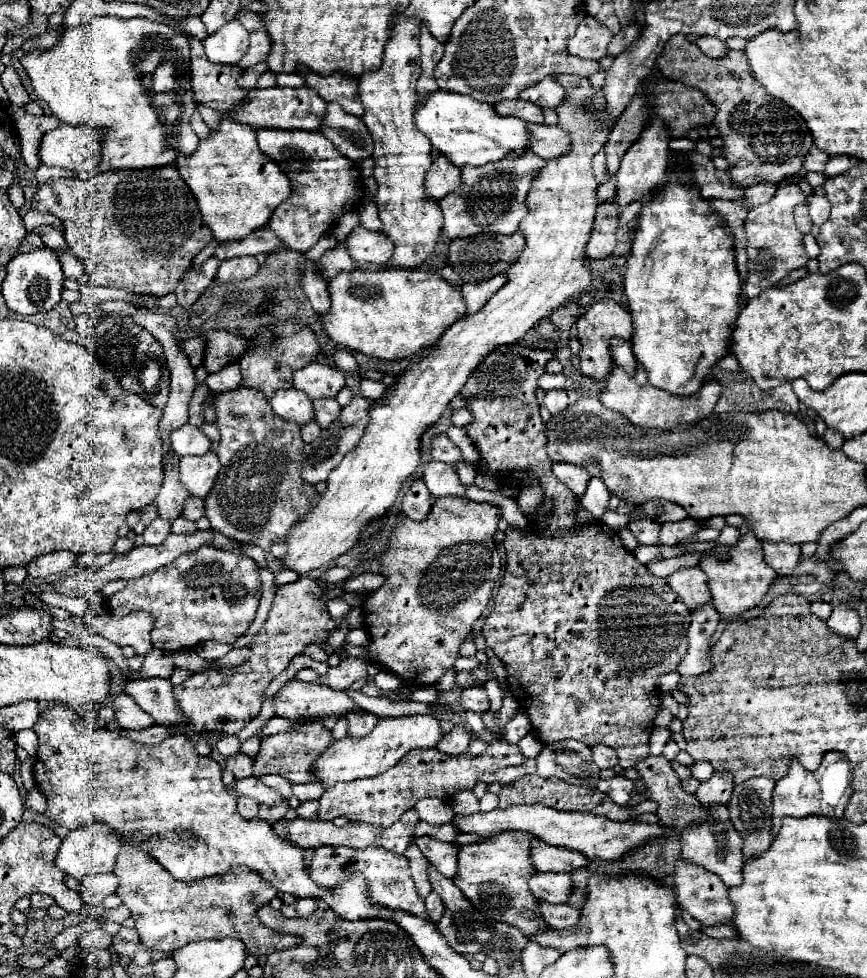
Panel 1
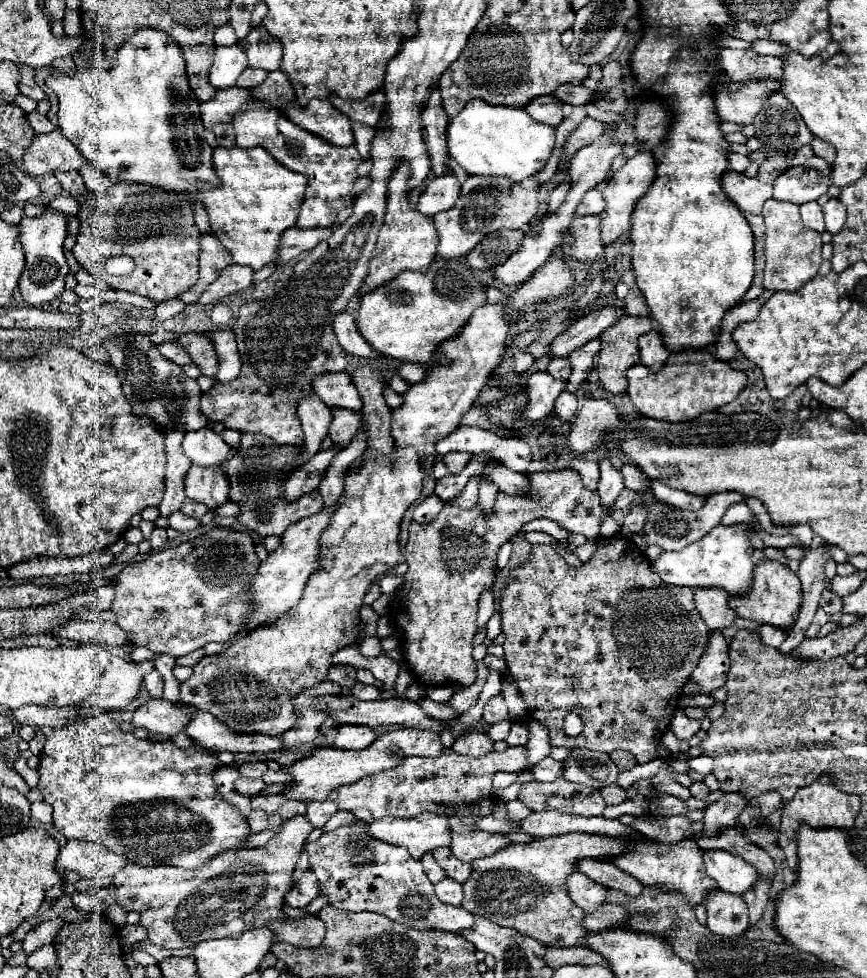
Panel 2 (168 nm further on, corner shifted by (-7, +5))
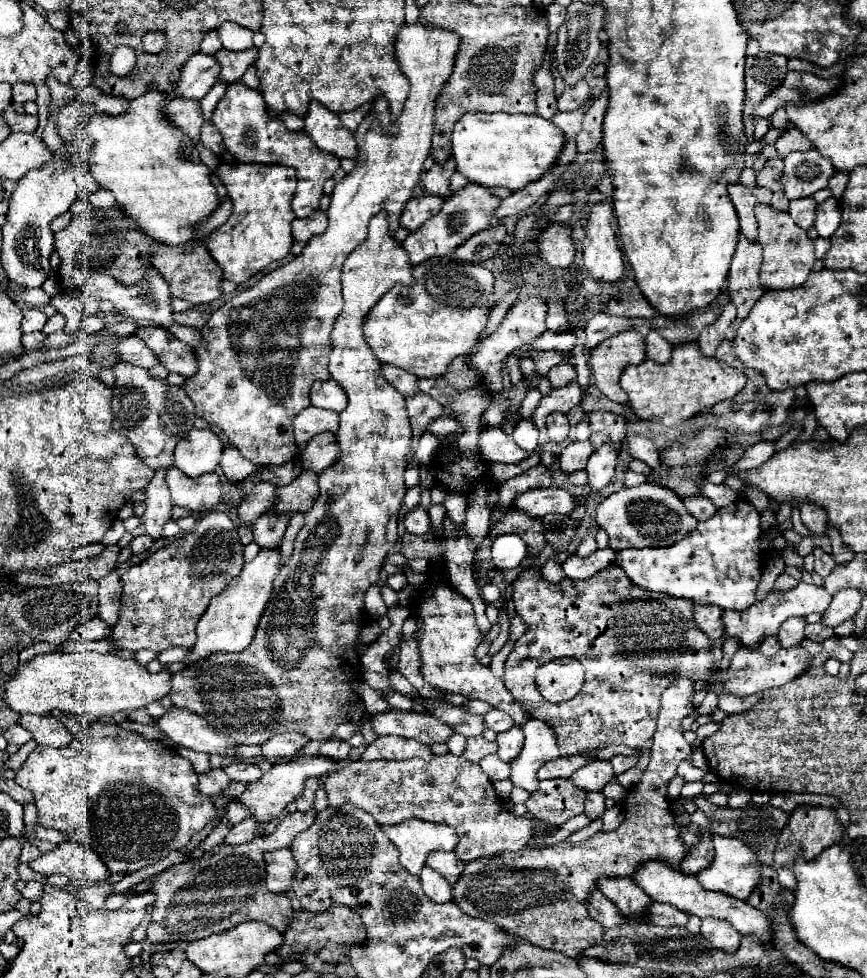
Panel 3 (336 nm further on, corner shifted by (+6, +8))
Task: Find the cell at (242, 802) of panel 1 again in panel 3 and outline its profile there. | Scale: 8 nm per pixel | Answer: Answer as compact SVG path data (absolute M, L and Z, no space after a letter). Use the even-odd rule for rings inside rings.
M245 818L241 824L233 826L229 830L229 834L225 836L223 844L243 844L243 842L249 842L255 838L255 832L257 832L257 824L253 824L253 820Z

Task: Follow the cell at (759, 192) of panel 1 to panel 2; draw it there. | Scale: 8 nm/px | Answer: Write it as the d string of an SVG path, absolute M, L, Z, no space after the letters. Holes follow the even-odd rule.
M818 159L818 169L812 167L792 167L774 181L774 199L806 203L814 201L826 193L830 187L828 171L832 169L826 161Z

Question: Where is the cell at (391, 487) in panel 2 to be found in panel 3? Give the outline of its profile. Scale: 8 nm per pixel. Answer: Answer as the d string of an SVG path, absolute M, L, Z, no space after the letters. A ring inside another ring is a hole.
M379 212L371 220L367 240L347 256L341 272L345 306L333 328L333 350L329 358L329 372L349 398L347 408L341 412L341 426L337 432L341 454L331 468L319 474L319 498L305 514L303 526L295 538L293 556L277 574L281 584L285 584L285 580L293 580L293 584L301 584L305 592L273 592L257 626L253 644L245 652L213 656L213 660L207 660L205 664L193 664L193 668L183 668L181 672L173 674L173 690L169 694L173 704L203 716L217 730L229 732L229 736L233 736L233 740L239 744L263 744L275 734L283 734L287 730L305 732L311 736L311 740L331 740L335 738L335 726L349 722L349 706L363 698L357 688L361 682L361 620L369 618L363 596L367 588L379 580L381 564L387 552L399 540L397 520L403 496L407 492L403 482L405 456L411 446L411 426L405 410L405 398L383 378L381 362L367 346L363 336L363 318L371 312L377 300L381 300L381 296L395 284L415 284L409 268L409 256L393 240L393 236L389 236L387 218L383 218L383 214L385 212ZM231 678L237 678L237 688L225 688Z

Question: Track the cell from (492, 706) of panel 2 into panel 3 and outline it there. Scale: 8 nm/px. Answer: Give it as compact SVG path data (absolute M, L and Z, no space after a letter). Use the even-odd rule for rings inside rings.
M499 708L489 710L483 718L485 718L487 728L491 728L491 730L495 730L495 732L507 732L507 730L511 730L511 728L515 726L515 720L513 720L509 714L501 712Z

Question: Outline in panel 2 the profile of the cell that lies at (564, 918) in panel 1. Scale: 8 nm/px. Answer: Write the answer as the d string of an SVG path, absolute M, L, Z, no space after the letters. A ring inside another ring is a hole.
M604 903L604 905L598 907L598 911L586 913L584 919L582 919L582 923L590 931L600 931L600 929L624 925L628 919L630 919L630 911L626 907L614 905L614 903Z

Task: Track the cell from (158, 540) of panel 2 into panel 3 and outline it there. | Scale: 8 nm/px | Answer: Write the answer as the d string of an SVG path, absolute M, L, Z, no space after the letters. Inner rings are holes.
M141 534L141 536L133 538L133 542L129 544L129 548L131 548L131 552L133 552L133 554L147 552L151 546L153 546L153 540L149 540L149 536L145 536L145 534Z

